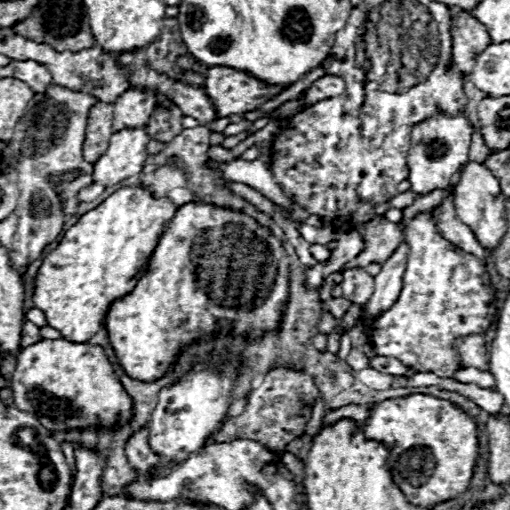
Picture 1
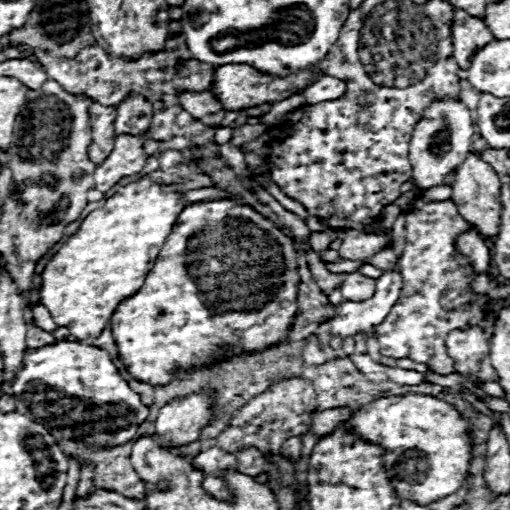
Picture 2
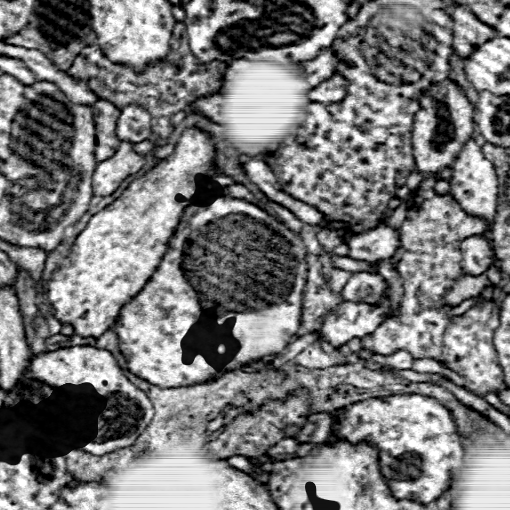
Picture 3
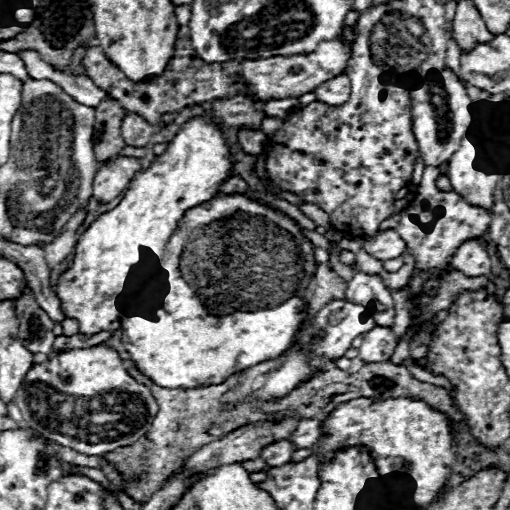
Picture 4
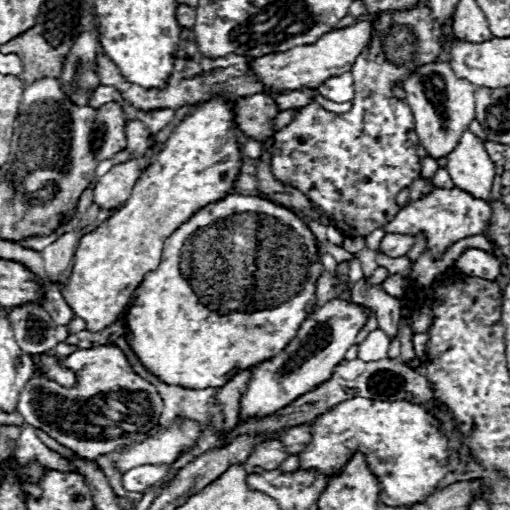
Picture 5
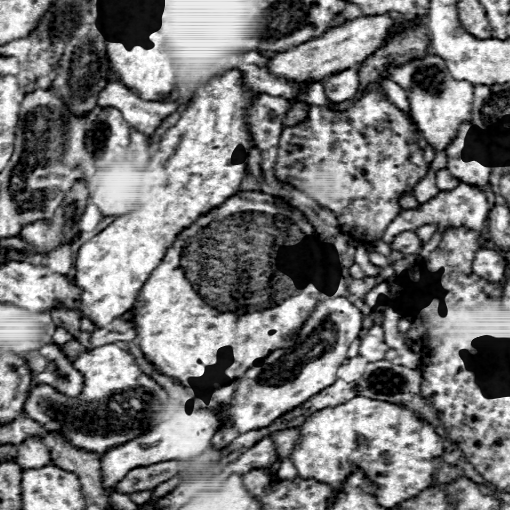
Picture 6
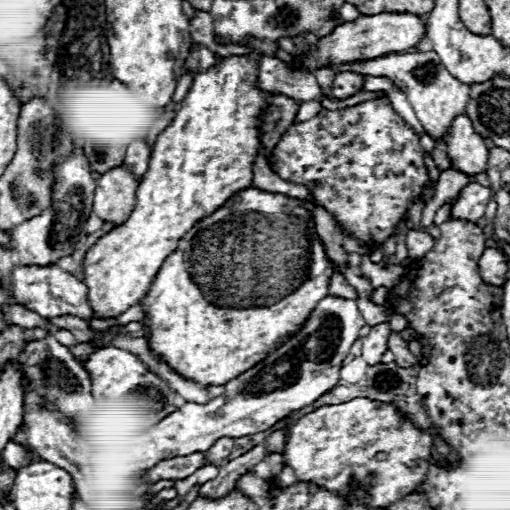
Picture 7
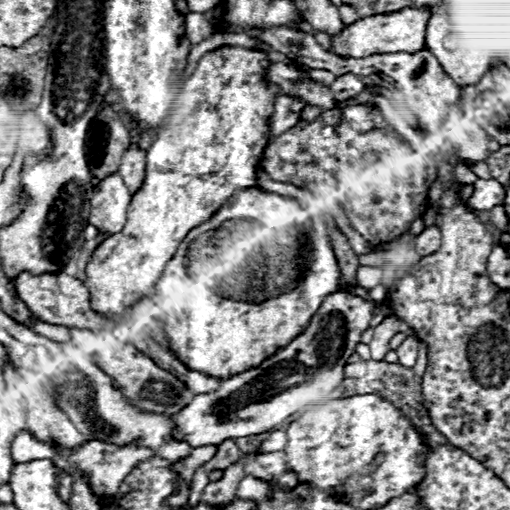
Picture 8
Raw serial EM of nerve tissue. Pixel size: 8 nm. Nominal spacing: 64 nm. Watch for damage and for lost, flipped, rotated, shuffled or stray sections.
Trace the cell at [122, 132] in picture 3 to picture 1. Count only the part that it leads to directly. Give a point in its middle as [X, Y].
[133, 110]

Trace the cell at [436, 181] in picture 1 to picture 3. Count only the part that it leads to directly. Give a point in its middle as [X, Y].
[446, 120]

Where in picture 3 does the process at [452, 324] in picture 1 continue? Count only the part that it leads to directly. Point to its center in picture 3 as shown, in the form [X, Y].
[430, 238]

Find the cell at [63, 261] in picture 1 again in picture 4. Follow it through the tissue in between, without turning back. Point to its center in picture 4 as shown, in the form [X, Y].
[124, 248]

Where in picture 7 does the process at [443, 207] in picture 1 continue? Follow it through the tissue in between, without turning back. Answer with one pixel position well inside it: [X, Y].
[493, 266]

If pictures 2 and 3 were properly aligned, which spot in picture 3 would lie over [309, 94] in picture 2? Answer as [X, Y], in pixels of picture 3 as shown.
[309, 94]

